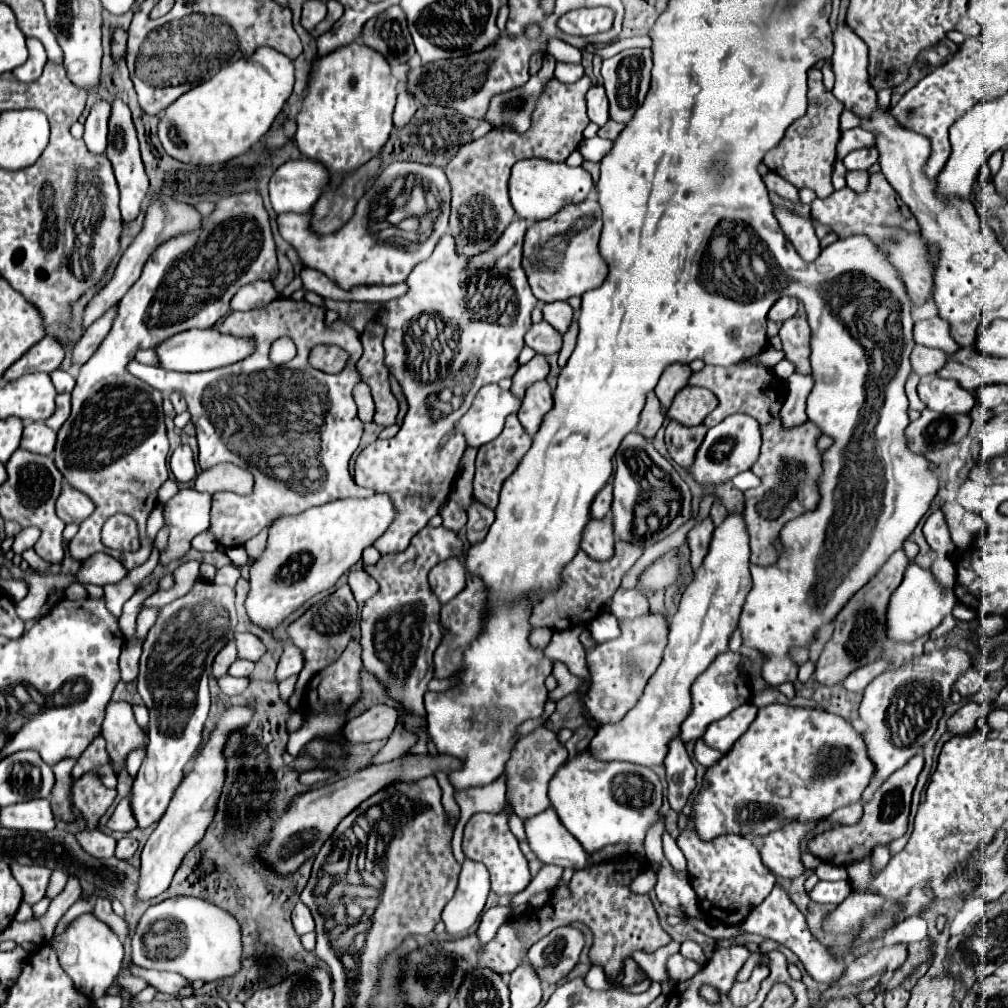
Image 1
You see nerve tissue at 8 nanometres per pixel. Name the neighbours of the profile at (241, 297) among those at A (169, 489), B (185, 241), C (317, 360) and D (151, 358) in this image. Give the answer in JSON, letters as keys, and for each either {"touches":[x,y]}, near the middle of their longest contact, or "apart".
{"A":"apart","B":{"touches":[245,285]},"C":"apart","D":"apart"}

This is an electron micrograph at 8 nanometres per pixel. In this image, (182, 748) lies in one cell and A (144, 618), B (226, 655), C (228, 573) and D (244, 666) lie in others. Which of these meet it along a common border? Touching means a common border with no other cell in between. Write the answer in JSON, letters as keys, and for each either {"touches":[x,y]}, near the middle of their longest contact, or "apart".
{"A":{"touches":[152,624]},"B":{"touches":[216,656]},"C":{"touches":[223,585]},"D":"apart"}

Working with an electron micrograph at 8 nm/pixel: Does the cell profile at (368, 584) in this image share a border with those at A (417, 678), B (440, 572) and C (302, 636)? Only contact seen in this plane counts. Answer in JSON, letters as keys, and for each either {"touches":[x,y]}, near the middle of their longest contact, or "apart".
{"A":{"touches":[376,581]},"B":"apart","C":{"touches":[353,595]}}

